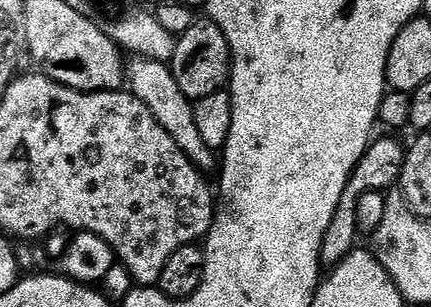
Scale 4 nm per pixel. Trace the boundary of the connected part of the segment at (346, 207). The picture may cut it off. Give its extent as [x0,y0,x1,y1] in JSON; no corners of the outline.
[321,136,406,267]

